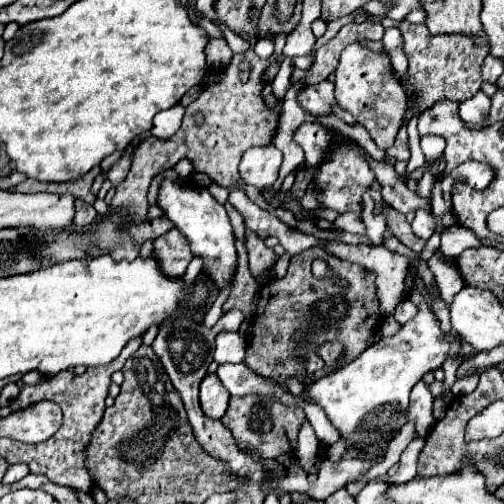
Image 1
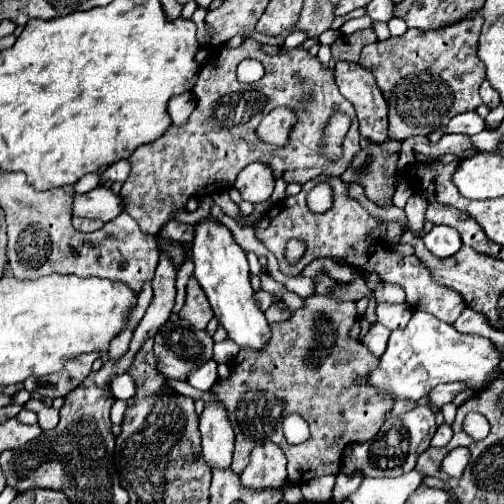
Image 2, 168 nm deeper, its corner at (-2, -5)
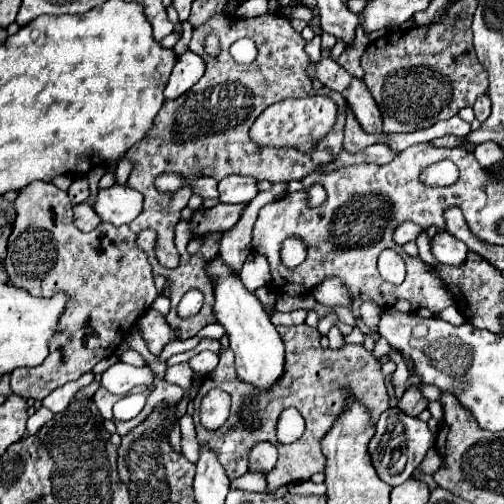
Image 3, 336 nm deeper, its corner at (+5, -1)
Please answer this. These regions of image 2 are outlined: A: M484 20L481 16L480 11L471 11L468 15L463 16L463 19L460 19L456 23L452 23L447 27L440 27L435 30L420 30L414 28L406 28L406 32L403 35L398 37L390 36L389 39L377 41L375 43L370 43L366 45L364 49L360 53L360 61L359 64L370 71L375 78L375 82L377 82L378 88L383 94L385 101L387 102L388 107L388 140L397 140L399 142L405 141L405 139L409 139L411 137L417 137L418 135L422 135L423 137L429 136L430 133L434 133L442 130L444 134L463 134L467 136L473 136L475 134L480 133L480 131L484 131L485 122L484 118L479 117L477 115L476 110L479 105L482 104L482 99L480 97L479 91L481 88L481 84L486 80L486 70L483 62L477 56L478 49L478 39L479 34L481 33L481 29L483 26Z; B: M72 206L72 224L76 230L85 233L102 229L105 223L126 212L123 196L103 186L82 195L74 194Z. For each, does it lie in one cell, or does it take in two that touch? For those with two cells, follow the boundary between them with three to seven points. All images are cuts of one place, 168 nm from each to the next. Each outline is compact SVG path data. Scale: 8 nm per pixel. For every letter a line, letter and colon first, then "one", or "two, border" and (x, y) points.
A: two, border (475, 111), (470, 110), (457, 114), (442, 129)
B: two, border (74, 216), (98, 218), (104, 223)

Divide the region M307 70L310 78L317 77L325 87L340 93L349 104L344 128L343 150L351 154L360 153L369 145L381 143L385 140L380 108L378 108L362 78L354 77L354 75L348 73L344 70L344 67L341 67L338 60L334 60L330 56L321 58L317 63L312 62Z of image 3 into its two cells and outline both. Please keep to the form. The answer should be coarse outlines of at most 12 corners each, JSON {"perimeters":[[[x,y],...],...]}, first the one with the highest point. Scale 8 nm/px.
{"perimeters":[[[330,56],[307,67],[310,78],[346,99],[368,134],[383,132],[380,108],[362,78]],[[348,108],[343,150],[360,153],[383,142],[383,132],[365,133]]]}

